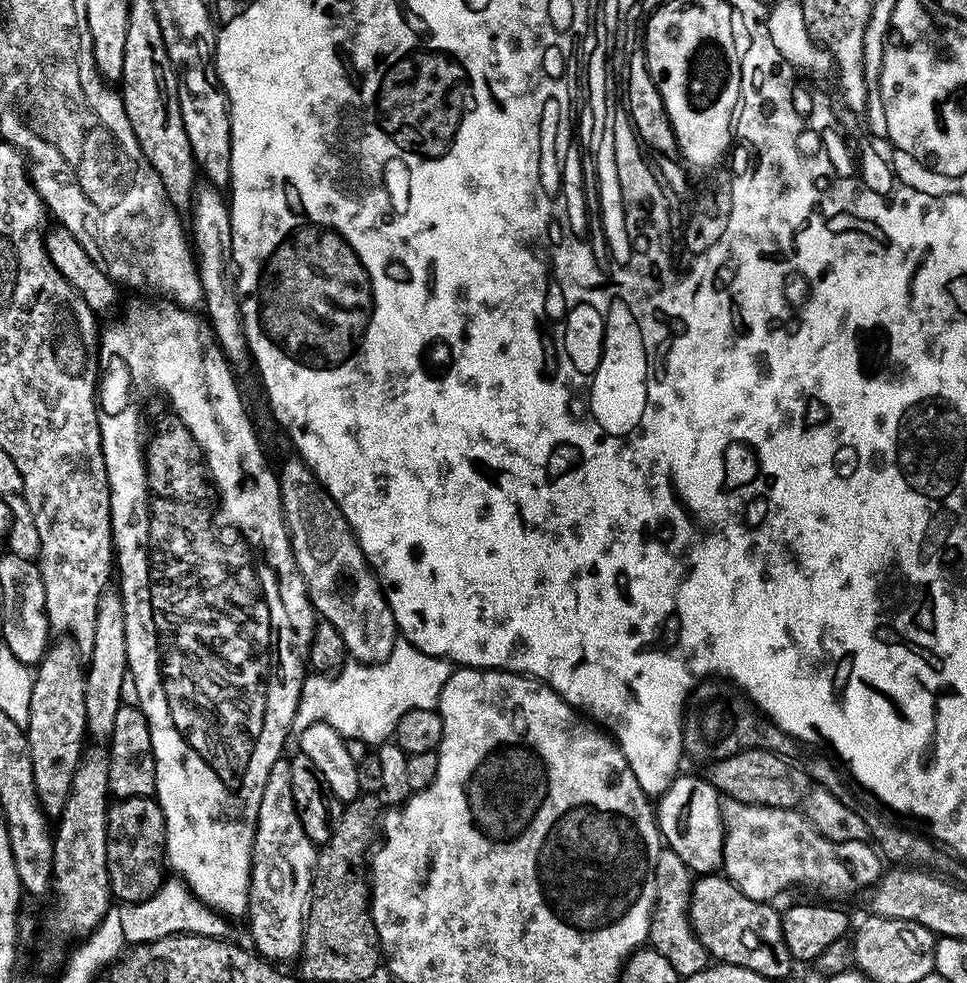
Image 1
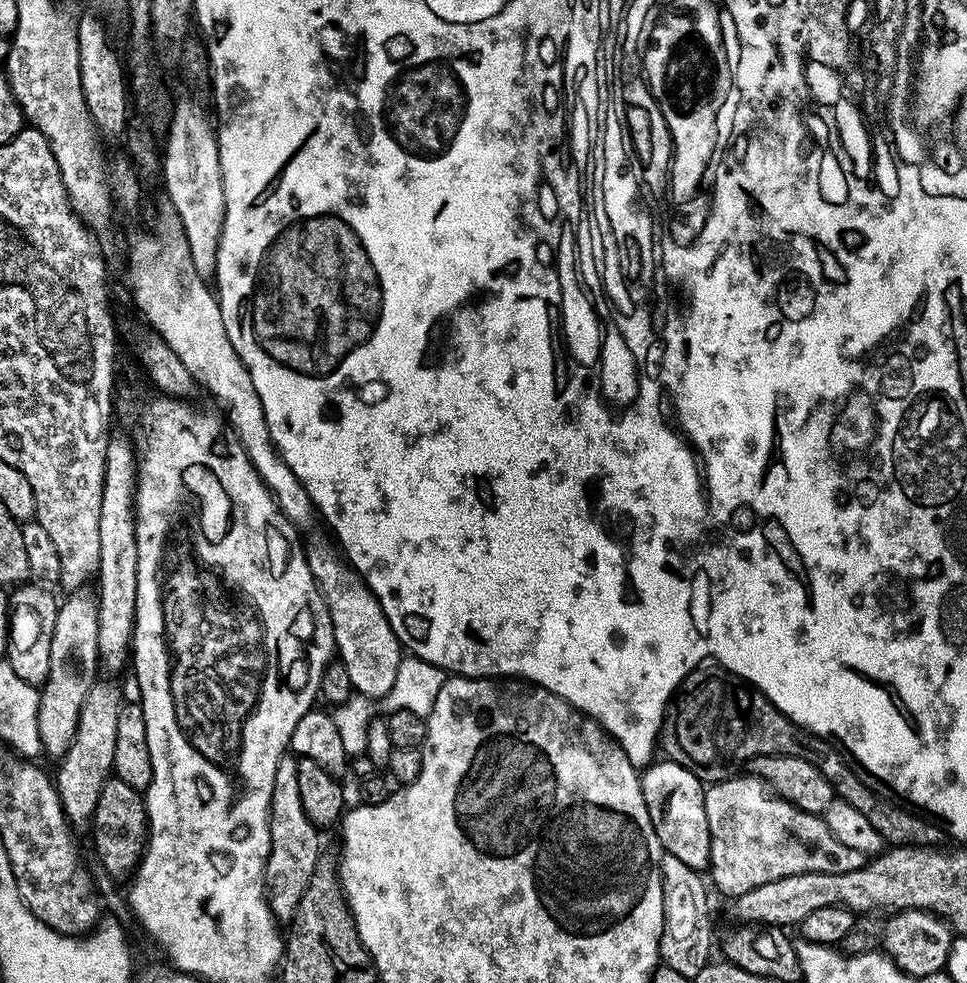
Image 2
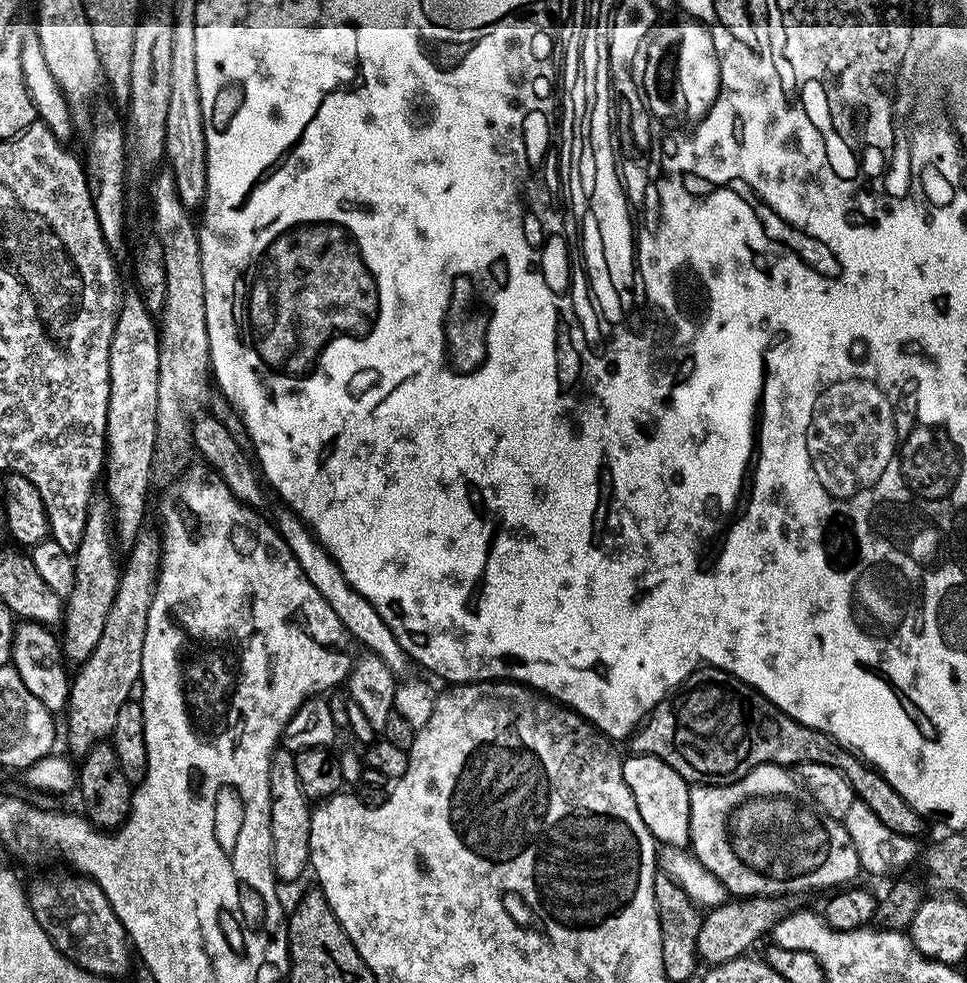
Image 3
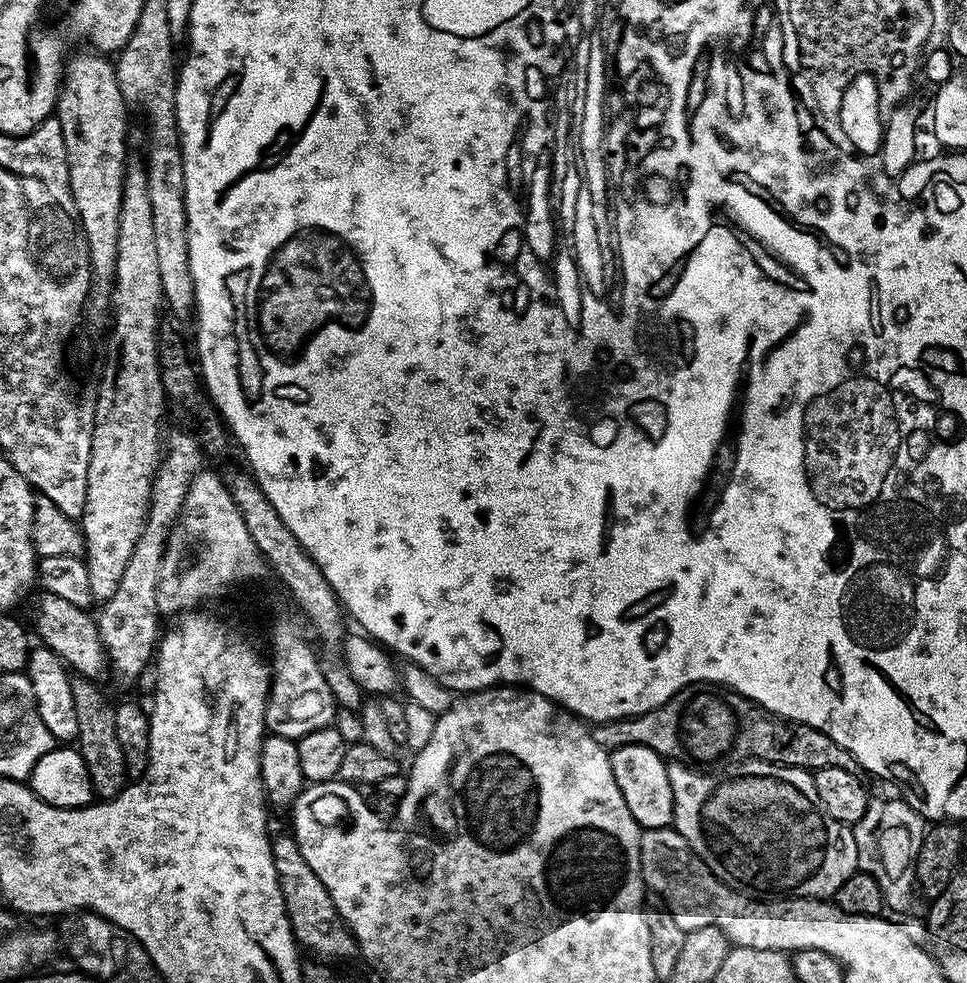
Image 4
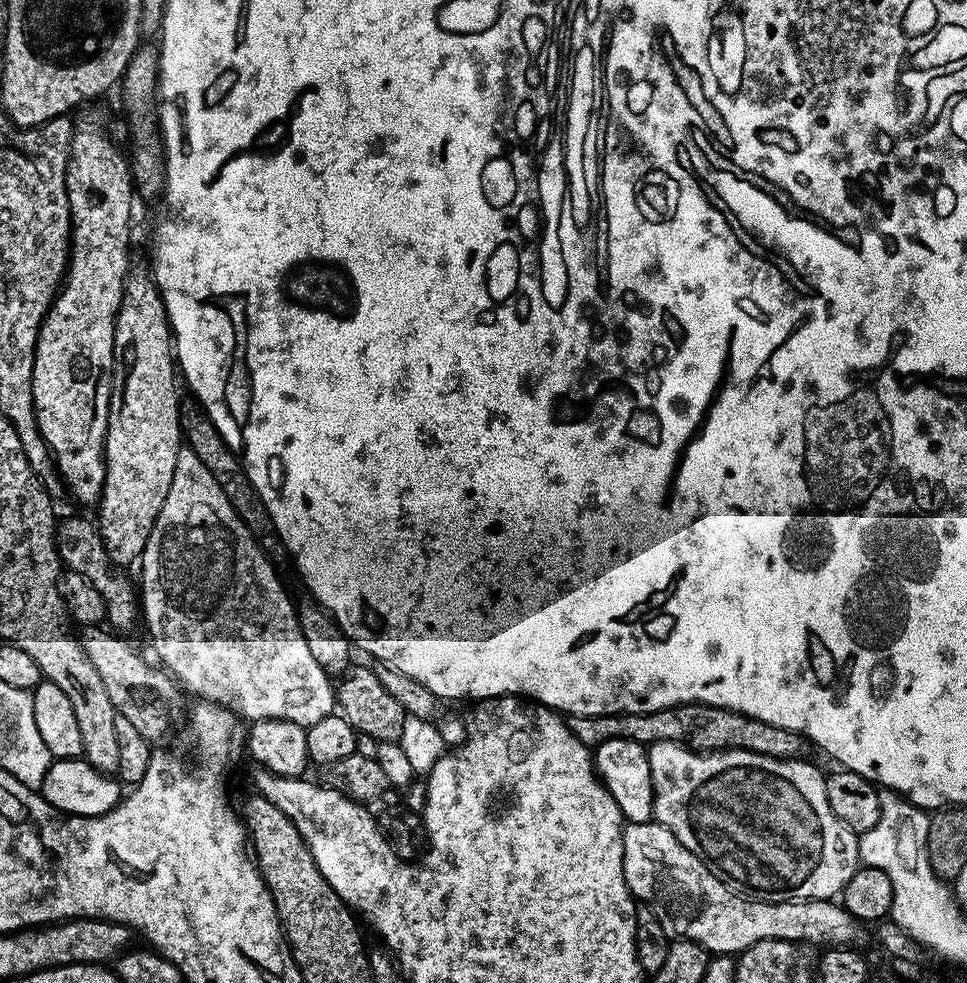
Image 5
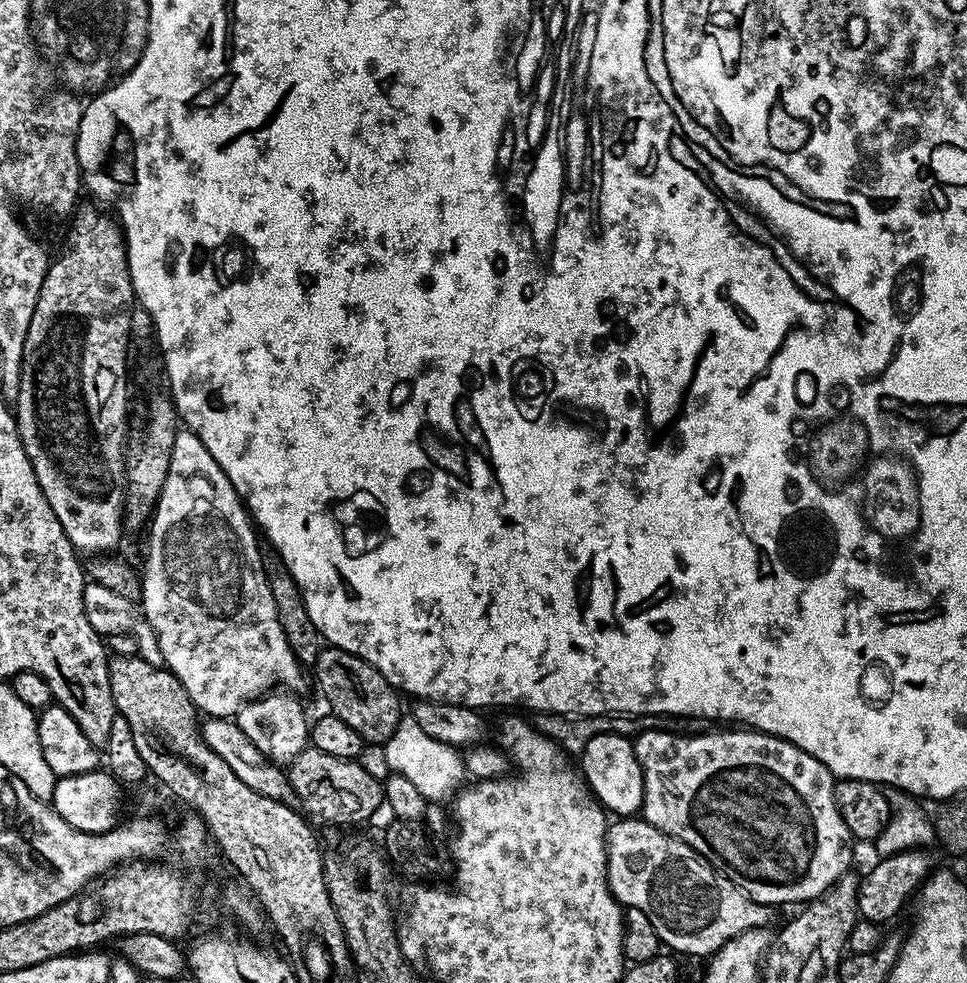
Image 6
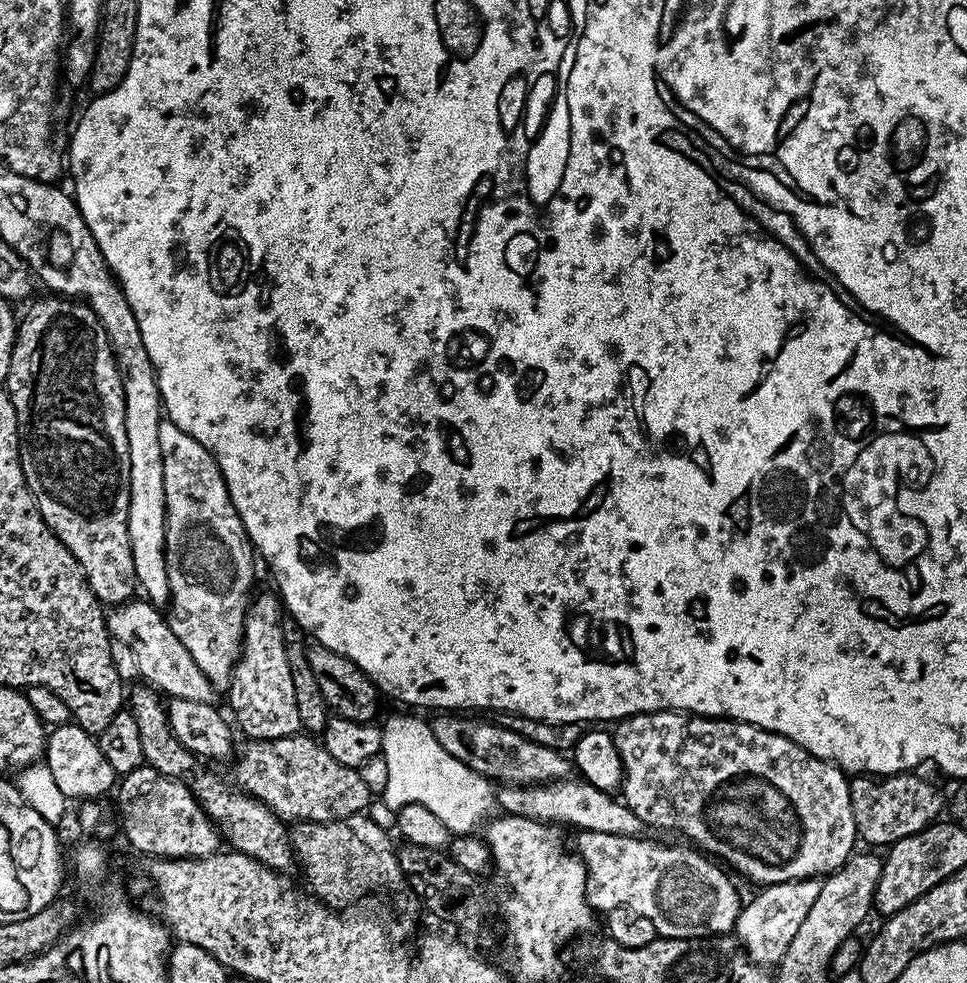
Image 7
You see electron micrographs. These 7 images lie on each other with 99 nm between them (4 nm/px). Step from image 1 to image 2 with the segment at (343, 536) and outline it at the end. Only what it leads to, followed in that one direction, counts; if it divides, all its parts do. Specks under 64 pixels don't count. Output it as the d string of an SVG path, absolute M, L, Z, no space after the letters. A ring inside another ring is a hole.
M324 544L307 545L308 565L328 604L338 660L346 666L353 689L373 702L380 702L387 696L390 686L394 686L394 678L398 678L402 645L392 632L376 595L368 589L356 569L342 559L335 547L332 548Z

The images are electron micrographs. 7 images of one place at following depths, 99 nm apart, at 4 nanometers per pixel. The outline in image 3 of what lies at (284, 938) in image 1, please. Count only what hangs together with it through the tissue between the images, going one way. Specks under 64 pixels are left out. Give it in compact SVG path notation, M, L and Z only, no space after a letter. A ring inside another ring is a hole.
M280 746L270 762L270 830L272 831L272 868L277 881L296 880L310 865L310 818L312 808L298 782L298 766L293 753Z

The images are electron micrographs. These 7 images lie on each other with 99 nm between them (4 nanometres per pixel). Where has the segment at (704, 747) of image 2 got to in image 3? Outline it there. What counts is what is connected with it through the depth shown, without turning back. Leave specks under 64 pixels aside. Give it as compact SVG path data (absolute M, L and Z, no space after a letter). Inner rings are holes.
M701 666L692 672L678 685L675 690L668 693L654 706L654 710L648 713L643 724L628 737L626 747L629 753L638 756L653 756L666 766L678 770L683 780L689 785L698 784L722 784L733 780L740 780L750 770L754 770L763 764L779 764L781 766L795 766L806 762L822 762L834 766L850 782L857 800L866 802L882 822L886 822L889 832L900 838L916 838L926 824L925 817L920 816L908 805L906 798L886 782L882 773L877 772L871 764L860 759L855 752L843 748L832 736L819 732L817 728L806 726L782 709L776 708L774 702L770 702L756 688L742 682L737 676L723 672L720 668Z

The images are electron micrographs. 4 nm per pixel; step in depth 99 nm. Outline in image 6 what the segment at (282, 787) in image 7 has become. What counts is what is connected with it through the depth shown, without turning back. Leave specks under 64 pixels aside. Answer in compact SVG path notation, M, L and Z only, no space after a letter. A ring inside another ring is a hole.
M309 746L287 765L286 773L292 784L293 797L297 801L300 799L299 807L309 817L321 816L328 824L360 824L370 819L385 803L383 783L366 774L357 759L333 758Z

